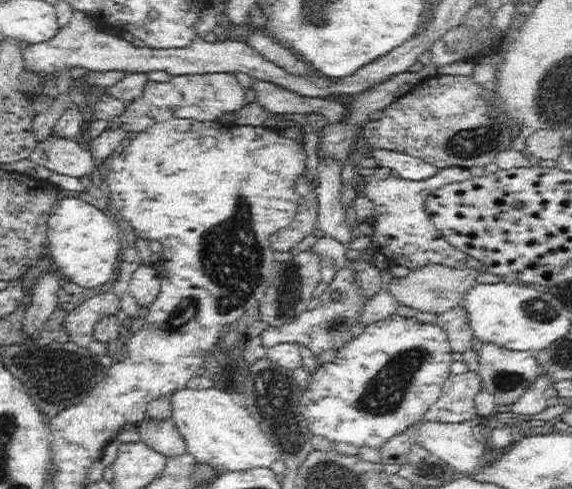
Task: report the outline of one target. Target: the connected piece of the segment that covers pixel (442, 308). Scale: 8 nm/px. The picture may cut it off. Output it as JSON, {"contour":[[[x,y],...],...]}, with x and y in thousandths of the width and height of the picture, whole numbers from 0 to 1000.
{"contour":[[[748,540],[729,552],[720,552],[710,566],[692,569],[680,579],[675,593],[699,618],[701,626],[710,626],[738,640],[760,640],[769,644],[790,634],[808,620],[811,601],[829,589],[834,566],[841,560],[825,548],[790,548],[787,544]]]}

